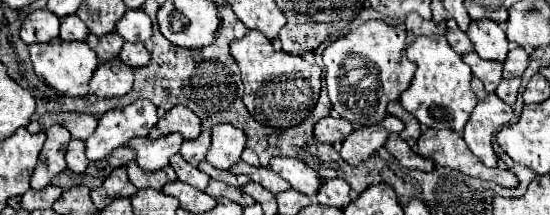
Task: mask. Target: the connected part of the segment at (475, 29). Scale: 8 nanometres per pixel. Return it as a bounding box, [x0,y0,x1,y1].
[467,20,509,62]

